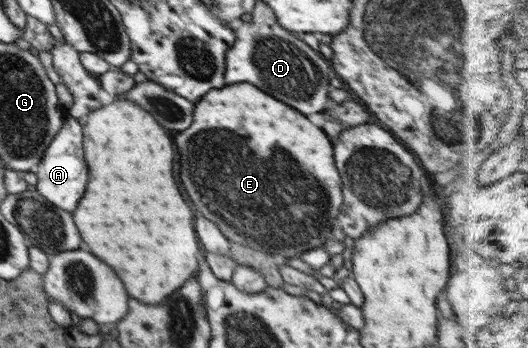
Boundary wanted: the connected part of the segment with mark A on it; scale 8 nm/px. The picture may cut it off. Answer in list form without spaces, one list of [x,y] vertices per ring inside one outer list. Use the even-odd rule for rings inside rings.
[[[74,117],[66,118],[64,125],[54,135],[44,156],[34,168],[38,178],[37,192],[49,203],[62,208],[62,210],[68,210],[68,212],[74,212],[78,200],[84,194],[86,182],[88,182],[88,168],[86,168],[86,160],[82,156],[82,142],[83,127]]]

